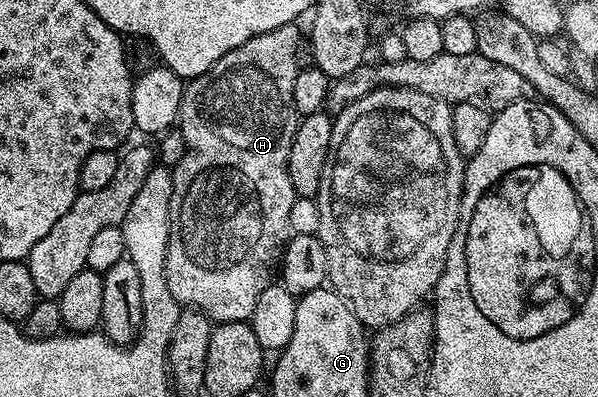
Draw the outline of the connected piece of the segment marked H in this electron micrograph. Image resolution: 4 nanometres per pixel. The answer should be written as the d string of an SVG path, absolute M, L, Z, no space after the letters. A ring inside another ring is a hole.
M288 23L279 29L271 29L271 33L259 33L259 37L251 37L251 41L243 41L231 53L227 53L207 73L188 80L181 102L181 118L179 130L185 138L185 156L177 167L172 168L173 196L169 210L169 244L167 245L167 289L171 289L171 297L181 304L182 308L201 311L214 324L244 323L252 320L255 301L259 301L259 293L267 289L274 282L279 271L282 255L285 254L285 244L290 238L289 218L293 215L293 199L295 192L289 176L289 150L291 141L297 132L299 116L295 109L293 90L295 77L299 70L295 61L295 53L303 42L303 31L297 23Z

